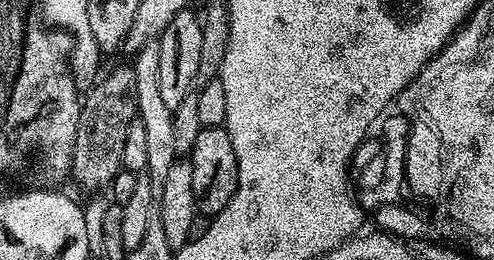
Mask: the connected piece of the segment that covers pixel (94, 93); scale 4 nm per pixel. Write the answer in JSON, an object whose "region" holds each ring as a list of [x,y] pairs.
{"region":[[[131,65],[118,67],[99,82],[100,79],[83,95],[76,138],[72,141],[70,178],[82,189],[94,190],[90,192],[100,192],[111,187],[114,176],[122,168],[122,147],[126,144],[126,132],[130,130],[130,124],[137,121],[136,85]]]}

